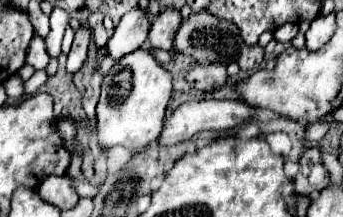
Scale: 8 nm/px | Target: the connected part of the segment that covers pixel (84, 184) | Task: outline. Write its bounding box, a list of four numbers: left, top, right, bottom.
[73,181,99,197]

